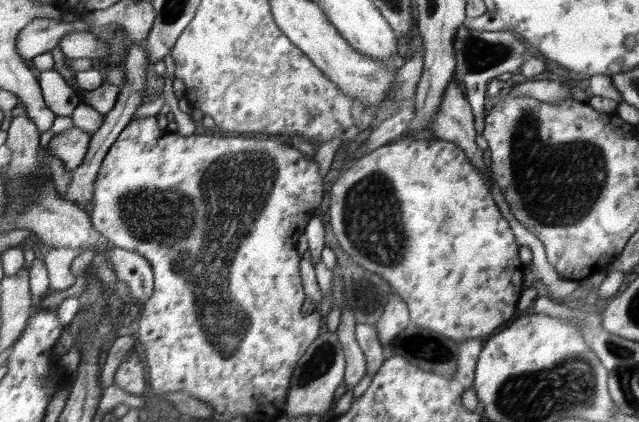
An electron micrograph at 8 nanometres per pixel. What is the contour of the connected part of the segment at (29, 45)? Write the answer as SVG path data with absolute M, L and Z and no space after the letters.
M36 16L32 22L24 25L16 36L16 49L22 59L32 59L40 53L53 52L62 36L70 30L91 31L92 25L82 17L76 21L64 22L54 18Z

